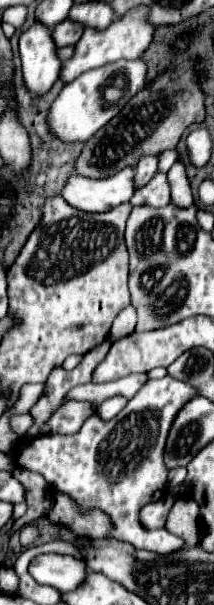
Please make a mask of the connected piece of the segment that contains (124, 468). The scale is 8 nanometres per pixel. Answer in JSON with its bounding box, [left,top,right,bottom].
[16,376,198,552]

